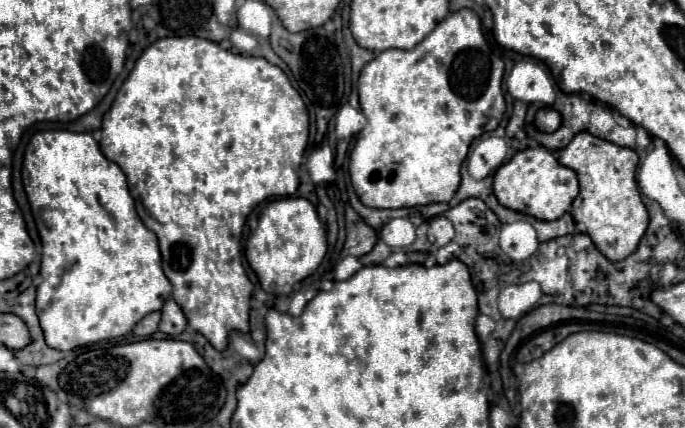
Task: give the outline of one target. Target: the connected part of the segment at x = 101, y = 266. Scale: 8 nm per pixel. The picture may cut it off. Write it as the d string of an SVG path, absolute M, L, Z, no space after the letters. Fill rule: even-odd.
M47 130L47 132L37 132L31 142L27 144L25 150L25 160L23 160L23 186L33 210L33 218L41 236L41 244L43 244L43 254L41 256L41 276L43 282L37 288L37 316L41 322L41 328L45 332L45 342L55 348L55 350L73 350L79 346L87 346L87 344L95 344L99 340L109 340L109 338L119 338L123 334L129 334L135 324L147 316L149 312L161 310L163 302L171 296L171 282L167 280L167 276L163 274L161 268L161 254L159 254L159 242L157 236L141 222L141 218L135 212L135 200L129 194L127 188L127 178L123 174L123 170L115 164L109 162L99 144L95 142L95 138L89 132L67 132L67 130Z

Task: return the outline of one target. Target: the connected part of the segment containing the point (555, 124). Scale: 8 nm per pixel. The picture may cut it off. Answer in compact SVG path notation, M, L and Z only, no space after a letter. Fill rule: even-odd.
M541 108L535 114L535 126L541 132L555 132L561 126L561 114L555 108Z

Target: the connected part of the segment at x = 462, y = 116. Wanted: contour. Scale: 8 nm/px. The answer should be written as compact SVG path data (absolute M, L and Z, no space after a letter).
M469 8L449 14L415 50L383 50L365 64L359 76L359 102L367 124L359 132L349 156L351 184L361 202L373 208L449 202L459 188L459 170L467 158L471 142L481 134L495 130L505 114L505 98L501 90L503 72L503 60L491 54L479 16Z

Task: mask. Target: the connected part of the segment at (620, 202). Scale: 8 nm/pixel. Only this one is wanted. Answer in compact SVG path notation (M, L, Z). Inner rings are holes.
M579 132L571 144L561 150L559 162L573 168L579 176L581 192L571 206L573 220L585 228L595 246L607 258L623 260L633 254L649 224L649 214L635 182L635 170L639 164L637 152L597 138L589 132Z

